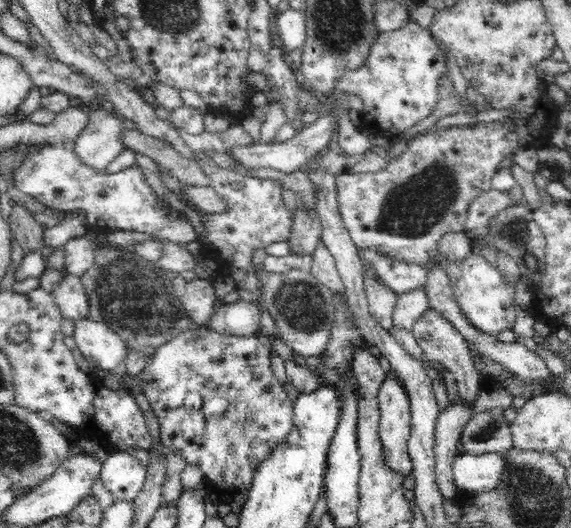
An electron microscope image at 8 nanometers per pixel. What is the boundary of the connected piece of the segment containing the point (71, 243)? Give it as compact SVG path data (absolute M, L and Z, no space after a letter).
M84 236L71 238L62 246L65 253L64 274L81 277L95 263L96 249Z

